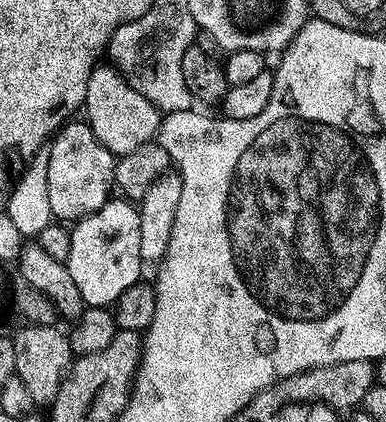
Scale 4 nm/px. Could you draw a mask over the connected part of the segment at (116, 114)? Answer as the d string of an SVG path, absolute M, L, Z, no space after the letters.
M103 64L91 73L87 100L85 103L85 121L91 127L93 136L110 154L119 157L133 152L141 144L152 141L158 133L161 121L160 111L150 102L146 102L114 67Z

